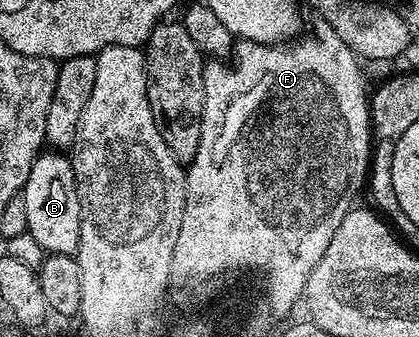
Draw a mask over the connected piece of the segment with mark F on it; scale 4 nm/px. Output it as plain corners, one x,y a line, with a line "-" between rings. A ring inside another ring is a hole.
322,20
317,21
316,38
304,38
305,36
297,37
295,40
275,46
267,46
262,42
245,42
237,41
234,46
234,57
231,59
232,66
227,66
229,63
224,60
212,60
204,67
205,78
205,106
204,114
201,115
201,139
198,142
197,154
193,157
192,162
187,163
186,178
189,183
197,182
196,190
189,193
188,200
184,204
184,215
182,216
182,228
178,232
178,244
174,244
174,260
172,261
173,275
180,276
185,274
193,280
201,280
205,278
215,278
216,275
229,271
230,268
255,266
256,269
265,269
270,278
271,288
277,310
293,311
296,306
295,302
305,297
308,289
308,281
310,280
310,272
314,272
314,268
318,264
318,260
322,260
322,256
326,252
326,248
330,248
330,240
334,240
334,234
338,232
338,224
342,224
341,214
344,214
345,206
348,206
348,199
356,192
356,187
365,189
366,180
364,177
368,174
368,157
372,154
372,142
374,143
374,135
372,132
372,119
370,117
370,90
369,87
364,87
364,74
360,71
362,66
361,59
356,57
356,53
346,44
342,44
342,36
338,36
338,32
334,32
334,28
330,28
330,24
326,24

